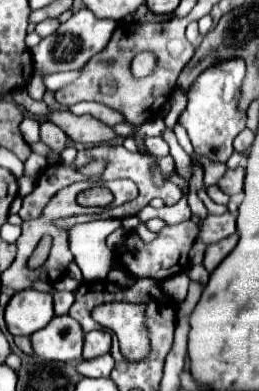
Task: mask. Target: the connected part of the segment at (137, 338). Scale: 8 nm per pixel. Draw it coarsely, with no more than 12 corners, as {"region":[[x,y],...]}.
{"region":[[123,301],[99,305],[93,319],[117,335],[121,353],[149,353],[143,309]]}

